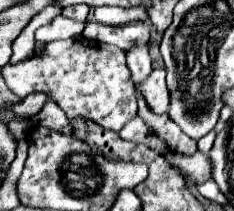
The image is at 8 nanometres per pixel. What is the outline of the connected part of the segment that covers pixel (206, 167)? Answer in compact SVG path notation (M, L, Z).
M196 152L192 156L182 156L182 154L166 154L168 162L172 162L172 166L180 168L182 172L186 172L186 176L194 182L194 184L202 184L208 178L212 178L212 166L208 162L208 156L204 156L202 152Z

